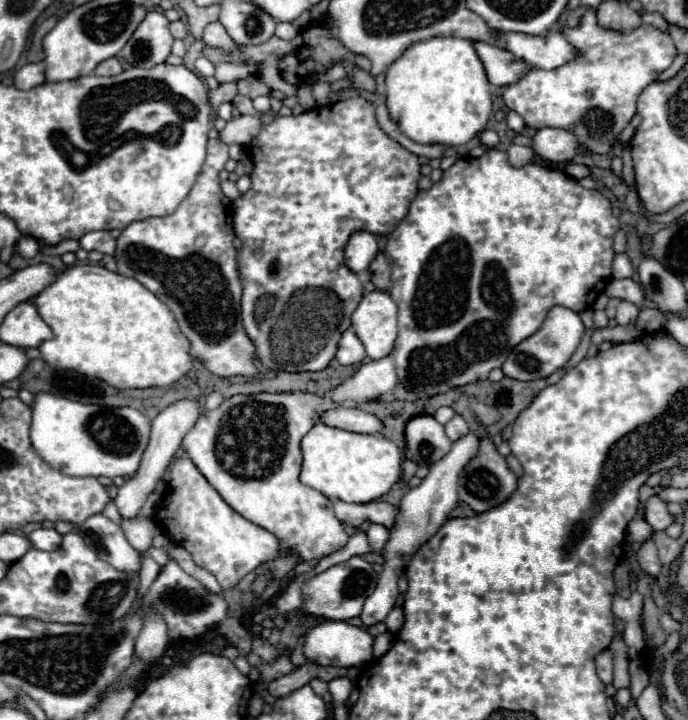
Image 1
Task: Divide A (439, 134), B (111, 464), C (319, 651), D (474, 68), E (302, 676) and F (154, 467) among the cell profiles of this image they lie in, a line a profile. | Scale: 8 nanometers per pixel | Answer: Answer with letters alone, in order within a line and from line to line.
A D
B
C
E
F

